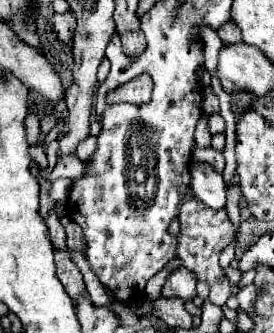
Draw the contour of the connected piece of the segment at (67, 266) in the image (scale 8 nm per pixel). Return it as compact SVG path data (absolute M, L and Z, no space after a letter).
M55 250L55 264L57 264L57 276L65 286L67 294L73 300L77 300L85 292L85 282L79 268L71 260L71 254L67 250Z

